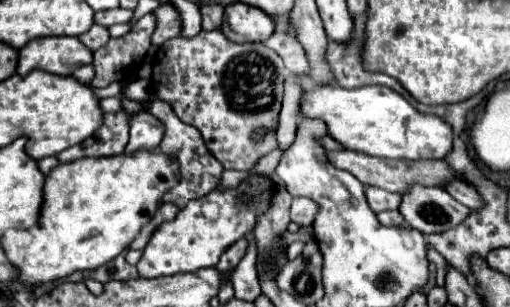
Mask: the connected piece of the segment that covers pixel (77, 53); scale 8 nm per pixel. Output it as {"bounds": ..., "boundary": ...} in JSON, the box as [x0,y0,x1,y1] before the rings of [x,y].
{"bounds":[18,38,92,76],"boundary":[[[36,38],[18,50],[20,76],[32,70],[44,70],[58,76],[72,76],[72,72],[84,64],[92,64],[92,50],[86,48],[78,38]]]}

